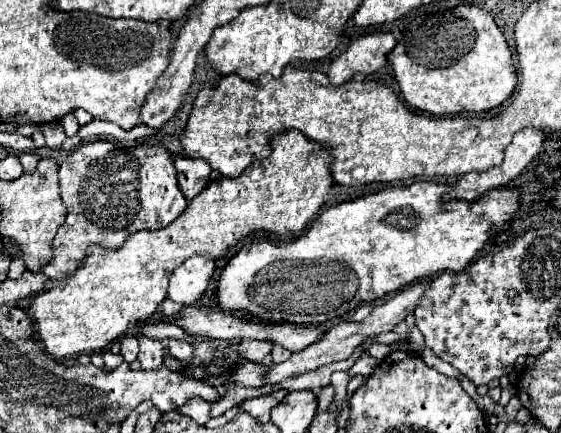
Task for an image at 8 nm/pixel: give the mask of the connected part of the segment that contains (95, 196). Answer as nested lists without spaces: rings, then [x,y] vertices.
[[[95,141],[95,143],[83,143],[69,153],[69,157],[59,167],[59,183],[61,183],[61,197],[67,207],[67,219],[59,227],[55,239],[53,239],[53,257],[47,265],[41,267],[41,271],[53,279],[63,281],[67,275],[71,275],[79,261],[85,257],[85,251],[91,243],[103,245],[103,247],[121,247],[123,241],[141,229],[163,229],[179,213],[185,211],[187,199],[181,193],[177,185],[177,175],[173,167],[173,157],[165,147],[157,145],[137,145],[137,147],[117,147],[109,141]]]

